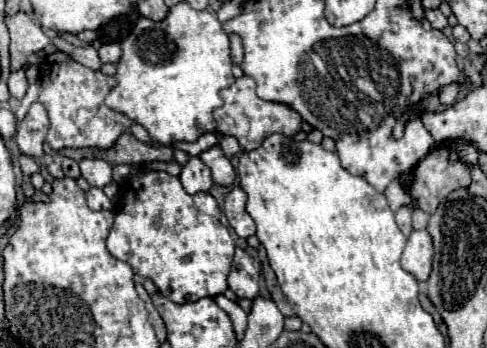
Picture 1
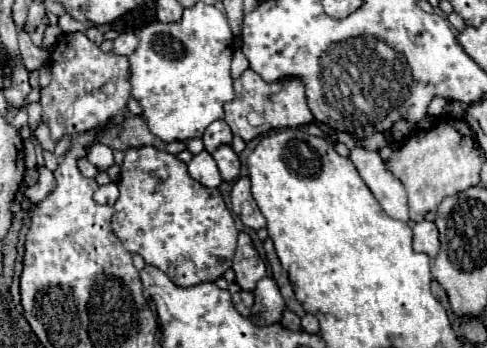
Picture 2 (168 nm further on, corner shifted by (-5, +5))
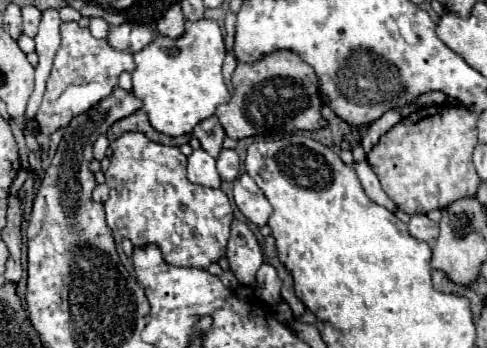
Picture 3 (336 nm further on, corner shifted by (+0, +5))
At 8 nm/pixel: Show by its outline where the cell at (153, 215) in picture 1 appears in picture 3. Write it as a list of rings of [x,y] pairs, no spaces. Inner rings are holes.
[[[124,133],[110,143],[112,159],[106,171],[106,185],[110,187],[110,199],[104,203],[106,221],[116,239],[130,239],[134,247],[156,245],[162,251],[166,263],[176,267],[208,269],[226,255],[226,243],[230,239],[232,207],[228,197],[220,189],[194,185],[186,179],[186,157],[178,147],[158,145],[148,141],[142,133]]]

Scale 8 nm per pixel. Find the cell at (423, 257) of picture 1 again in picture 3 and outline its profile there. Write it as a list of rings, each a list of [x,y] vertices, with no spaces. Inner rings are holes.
[[[412,215],[408,223],[408,231],[414,239],[432,243],[438,237],[438,223],[430,221],[426,215]]]

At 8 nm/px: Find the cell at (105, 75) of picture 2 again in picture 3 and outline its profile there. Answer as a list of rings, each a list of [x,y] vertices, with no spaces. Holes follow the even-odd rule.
[[[62,23],[62,43],[60,43],[60,49],[54,57],[54,67],[52,67],[52,73],[46,81],[46,93],[44,93],[44,99],[42,99],[42,105],[36,113],[36,121],[38,121],[38,129],[42,135],[52,135],[56,129],[60,127],[68,127],[68,123],[86,113],[90,107],[94,107],[96,103],[100,103],[102,99],[106,99],[118,85],[118,77],[120,73],[124,71],[134,71],[134,57],[130,53],[124,53],[124,51],[118,51],[114,49],[106,39],[94,39],[90,35],[88,29],[82,29],[78,23]]]

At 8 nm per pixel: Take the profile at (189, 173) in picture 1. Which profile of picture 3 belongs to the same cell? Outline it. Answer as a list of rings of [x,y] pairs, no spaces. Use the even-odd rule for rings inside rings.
[[[198,149],[188,157],[188,179],[204,187],[220,187],[216,161],[204,149]]]

